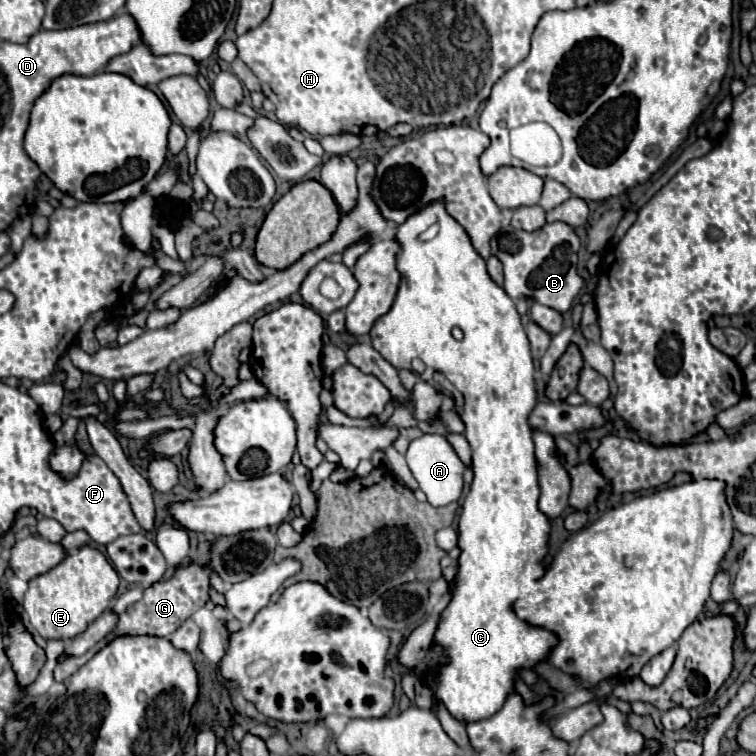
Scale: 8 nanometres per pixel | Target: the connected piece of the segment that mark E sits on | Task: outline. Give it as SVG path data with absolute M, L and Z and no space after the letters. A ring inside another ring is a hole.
M82 545L76 553L66 555L54 569L28 581L22 607L30 625L44 639L72 639L108 609L110 599L118 591L118 583L120 577L106 555L92 545Z

